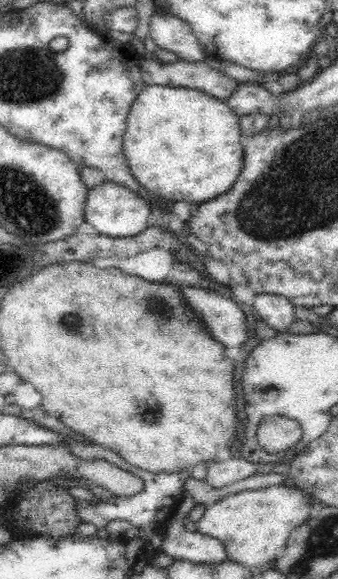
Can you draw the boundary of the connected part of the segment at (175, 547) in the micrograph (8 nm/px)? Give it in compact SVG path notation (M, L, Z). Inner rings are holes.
M184 494L175 506L172 516L164 522L166 534L161 542L162 556L172 561L192 563L218 563L226 560L226 547L218 538L186 529L186 517L194 508L194 498Z

